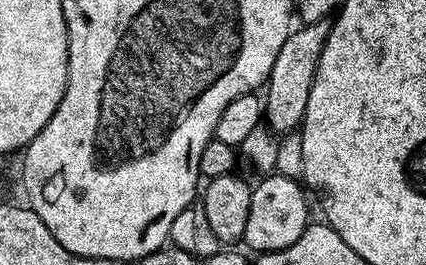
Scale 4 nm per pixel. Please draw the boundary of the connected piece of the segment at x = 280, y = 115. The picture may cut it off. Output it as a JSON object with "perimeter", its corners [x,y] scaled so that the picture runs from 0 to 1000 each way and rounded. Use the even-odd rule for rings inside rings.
{"perimeter":[[[775,72],[732,91],[704,87],[669,143],[669,174],[660,174],[650,200],[650,234],[641,234],[641,264],[627,283],[622,321],[622,468],[636,498],[690,502],[709,472],[716,400],[725,400],[725,340],[735,340],[735,294],[775,109]]]}

